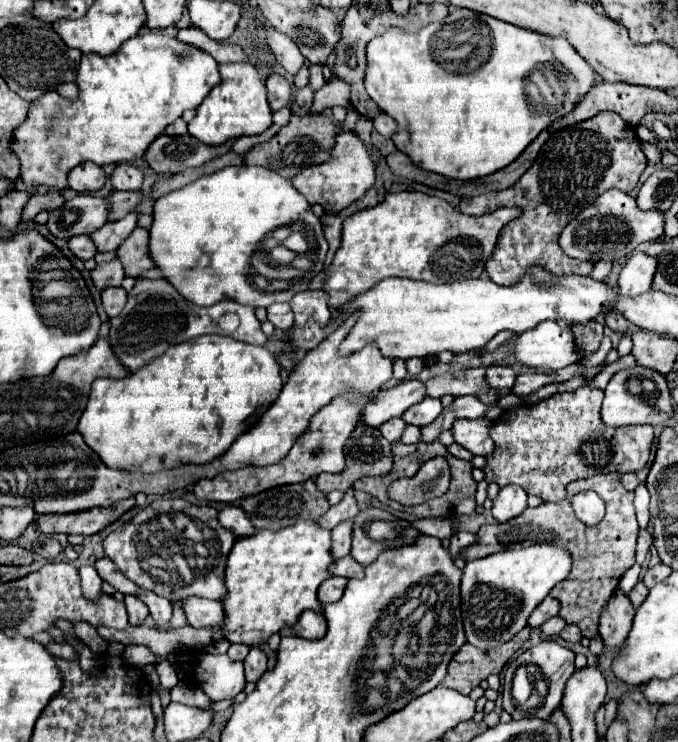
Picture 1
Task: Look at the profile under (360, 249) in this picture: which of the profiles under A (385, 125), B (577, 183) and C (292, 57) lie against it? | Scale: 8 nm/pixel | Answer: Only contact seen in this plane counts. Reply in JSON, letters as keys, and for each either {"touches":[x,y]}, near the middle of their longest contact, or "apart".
{"A":"apart","B":{"touches":[500,231]},"C":"apart"}

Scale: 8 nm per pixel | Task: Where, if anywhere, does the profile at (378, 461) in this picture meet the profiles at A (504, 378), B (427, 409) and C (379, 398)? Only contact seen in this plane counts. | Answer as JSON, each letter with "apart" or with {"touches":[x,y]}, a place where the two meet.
{"A":"apart","B":"apart","C":{"touches":[367,425]}}

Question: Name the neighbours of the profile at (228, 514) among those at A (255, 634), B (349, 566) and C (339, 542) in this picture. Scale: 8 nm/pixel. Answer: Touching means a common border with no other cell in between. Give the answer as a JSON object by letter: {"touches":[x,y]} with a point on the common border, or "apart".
{"A":{"touches":[246,536]},"B":"apart","C":"apart"}

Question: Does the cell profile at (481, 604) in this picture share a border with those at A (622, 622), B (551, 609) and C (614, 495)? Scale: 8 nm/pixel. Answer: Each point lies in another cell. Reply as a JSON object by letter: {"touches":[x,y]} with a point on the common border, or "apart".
{"A":"apart","B":{"touches":[534,609]},"C":{"touches":[533,544]}}

